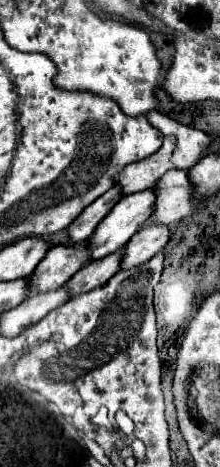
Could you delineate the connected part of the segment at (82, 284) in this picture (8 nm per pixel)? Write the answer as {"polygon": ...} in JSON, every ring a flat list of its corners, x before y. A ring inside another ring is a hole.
{"polygon":[[123,250,113,252,101,260,93,260,85,264,85,268,81,268,81,272,77,272,77,276,73,276,73,280,67,286,73,288,75,296,99,288,121,268,121,260,123,260]]}

